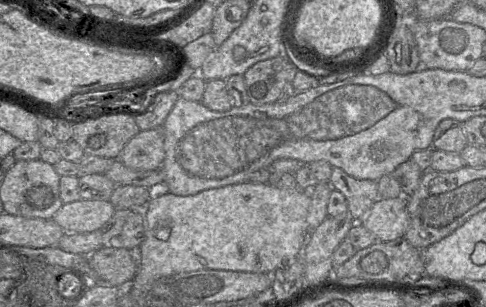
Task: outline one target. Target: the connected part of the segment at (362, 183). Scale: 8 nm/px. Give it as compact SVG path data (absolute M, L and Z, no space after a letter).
M333 167L330 183L347 200L348 212L354 221L364 218L379 199L377 181L356 179L338 167Z

